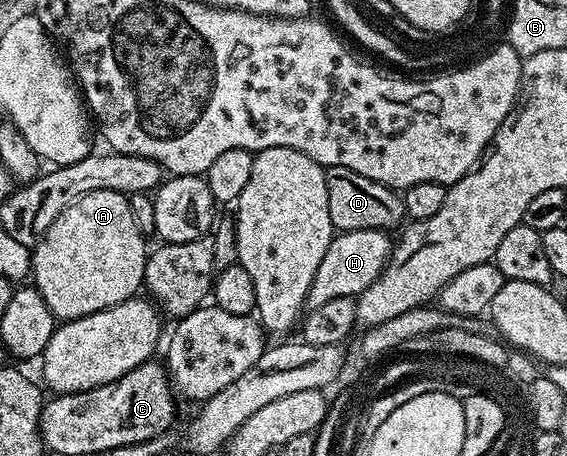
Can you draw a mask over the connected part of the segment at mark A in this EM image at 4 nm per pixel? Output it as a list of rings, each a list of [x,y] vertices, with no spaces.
[[[108,190],[89,192],[69,204],[69,208],[65,208],[65,212],[61,212],[61,216],[49,224],[49,232],[45,232],[43,239],[31,250],[30,277],[54,318],[71,322],[136,297],[143,286],[145,264],[149,257],[149,245],[143,239],[143,234],[137,220],[133,220],[131,199],[126,194]]]

